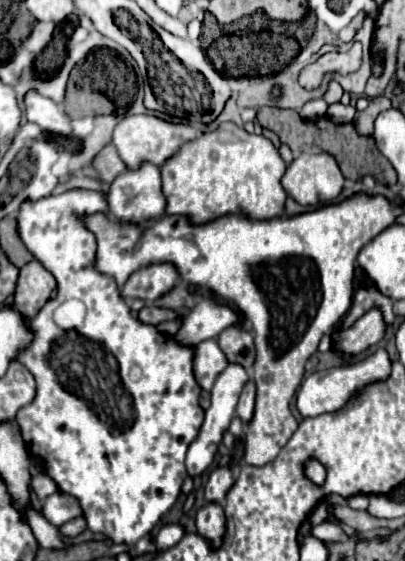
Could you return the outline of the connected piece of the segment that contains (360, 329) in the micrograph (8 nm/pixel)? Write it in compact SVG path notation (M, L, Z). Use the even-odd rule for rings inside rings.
M374 308L366 312L350 330L346 332L334 330L332 340L340 340L338 348L348 354L362 354L378 340L382 340L384 332L386 332L386 324L382 320L382 314Z

